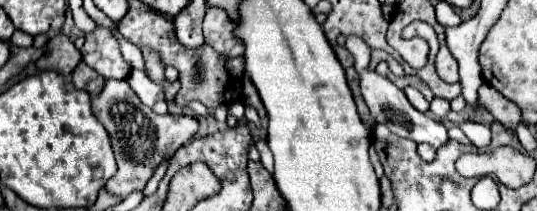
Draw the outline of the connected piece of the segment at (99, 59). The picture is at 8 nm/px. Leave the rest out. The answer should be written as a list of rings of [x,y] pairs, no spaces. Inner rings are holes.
[[[96,27],[94,33],[86,35],[82,61],[102,73],[106,79],[126,79],[130,73],[130,65],[124,61],[118,41],[104,27]]]

